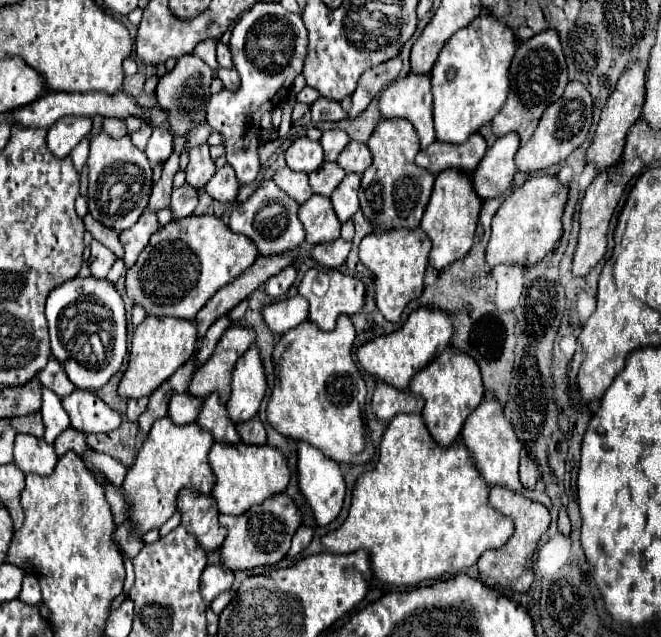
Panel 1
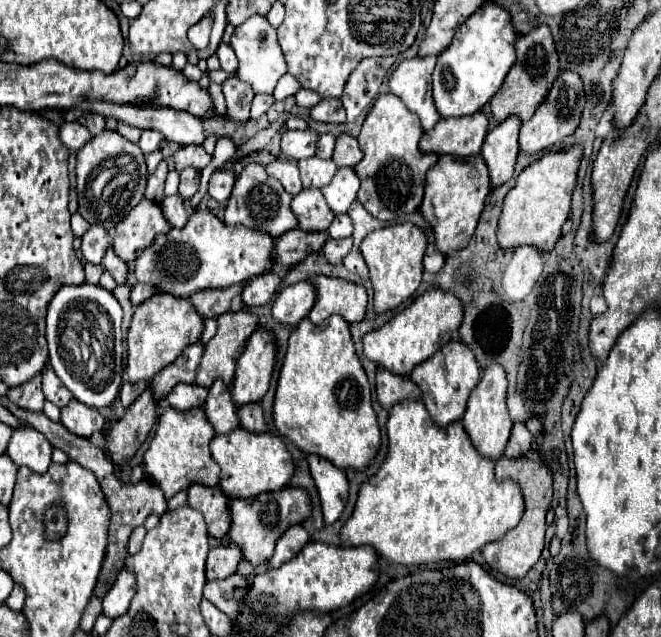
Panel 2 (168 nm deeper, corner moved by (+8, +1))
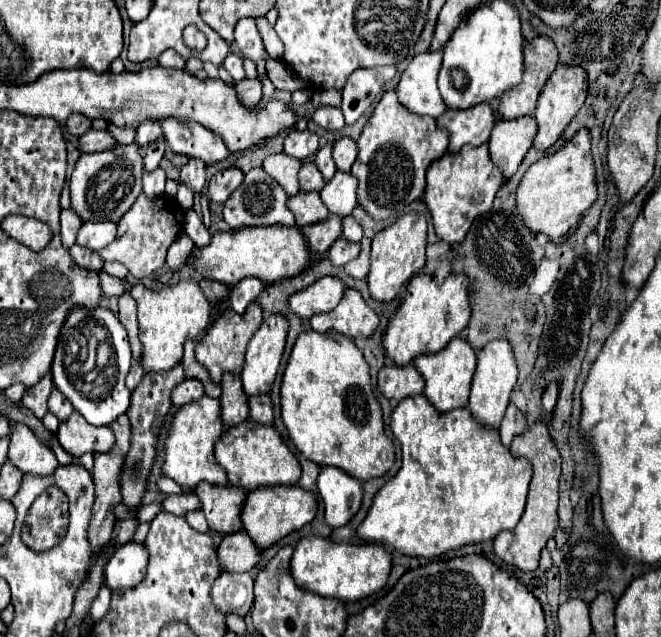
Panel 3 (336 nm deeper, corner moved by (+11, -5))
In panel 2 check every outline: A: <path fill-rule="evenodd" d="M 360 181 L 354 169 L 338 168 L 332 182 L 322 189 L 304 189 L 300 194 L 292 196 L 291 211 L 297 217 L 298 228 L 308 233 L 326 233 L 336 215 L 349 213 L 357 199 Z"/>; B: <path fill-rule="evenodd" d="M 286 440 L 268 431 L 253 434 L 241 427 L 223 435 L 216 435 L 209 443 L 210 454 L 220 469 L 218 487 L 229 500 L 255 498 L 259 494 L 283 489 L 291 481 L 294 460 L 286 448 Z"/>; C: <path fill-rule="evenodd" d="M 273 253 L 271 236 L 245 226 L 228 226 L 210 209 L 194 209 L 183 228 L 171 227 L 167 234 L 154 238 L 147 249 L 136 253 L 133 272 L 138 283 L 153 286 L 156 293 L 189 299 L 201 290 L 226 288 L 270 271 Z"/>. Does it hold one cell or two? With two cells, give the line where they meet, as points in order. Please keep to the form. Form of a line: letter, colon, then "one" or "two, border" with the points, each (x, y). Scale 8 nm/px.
A: two, border (321, 189), (320, 192), (326, 204), (335, 215)
B: one
C: one

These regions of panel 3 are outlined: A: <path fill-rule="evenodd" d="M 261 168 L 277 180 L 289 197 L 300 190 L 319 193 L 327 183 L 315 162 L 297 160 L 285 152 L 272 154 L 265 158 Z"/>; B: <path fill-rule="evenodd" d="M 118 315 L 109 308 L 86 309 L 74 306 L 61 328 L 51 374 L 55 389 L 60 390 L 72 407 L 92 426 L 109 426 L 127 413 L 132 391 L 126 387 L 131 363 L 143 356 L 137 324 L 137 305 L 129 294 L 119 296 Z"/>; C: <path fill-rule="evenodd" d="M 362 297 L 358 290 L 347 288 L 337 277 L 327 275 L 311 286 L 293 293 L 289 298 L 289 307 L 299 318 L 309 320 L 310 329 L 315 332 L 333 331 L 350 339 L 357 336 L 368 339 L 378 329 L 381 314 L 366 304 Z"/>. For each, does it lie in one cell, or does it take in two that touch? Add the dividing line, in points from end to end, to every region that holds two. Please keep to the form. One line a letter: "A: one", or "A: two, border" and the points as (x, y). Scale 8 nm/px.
A: two, border (303, 161), (298, 171), (298, 186), (300, 189)
B: two, border (117, 315), (128, 336), (130, 352), (134, 361)
C: two, border (347, 288), (339, 302), (329, 311), (315, 313), (308, 319)

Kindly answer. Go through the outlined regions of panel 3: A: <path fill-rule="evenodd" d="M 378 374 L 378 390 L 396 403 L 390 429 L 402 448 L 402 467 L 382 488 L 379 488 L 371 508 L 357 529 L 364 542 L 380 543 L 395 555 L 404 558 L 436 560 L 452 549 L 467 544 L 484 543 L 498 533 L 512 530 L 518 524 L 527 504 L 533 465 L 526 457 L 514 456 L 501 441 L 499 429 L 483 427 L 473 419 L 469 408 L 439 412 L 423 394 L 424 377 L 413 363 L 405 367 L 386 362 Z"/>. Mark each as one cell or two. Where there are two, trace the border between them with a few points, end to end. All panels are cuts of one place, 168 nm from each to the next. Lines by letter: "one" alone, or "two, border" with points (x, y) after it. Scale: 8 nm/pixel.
A: two, border (422, 394), (407, 395), (395, 402)

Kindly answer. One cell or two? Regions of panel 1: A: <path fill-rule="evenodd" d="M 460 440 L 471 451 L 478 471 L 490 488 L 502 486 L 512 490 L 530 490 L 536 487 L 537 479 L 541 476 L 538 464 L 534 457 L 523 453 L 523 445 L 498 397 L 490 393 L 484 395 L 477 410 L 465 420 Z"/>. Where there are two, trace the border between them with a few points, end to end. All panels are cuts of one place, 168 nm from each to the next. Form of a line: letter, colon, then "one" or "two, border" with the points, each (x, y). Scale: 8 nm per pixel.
A: two, border (524, 454), (519, 460), (517, 469), (522, 487)

